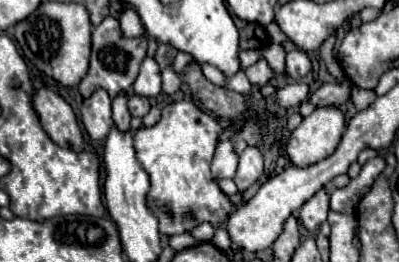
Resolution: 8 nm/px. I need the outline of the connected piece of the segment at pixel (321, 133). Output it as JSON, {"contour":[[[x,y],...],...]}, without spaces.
{"contour":[[[317,108],[291,132],[287,142],[287,156],[299,168],[317,164],[335,152],[343,132],[345,118],[339,108]]]}

